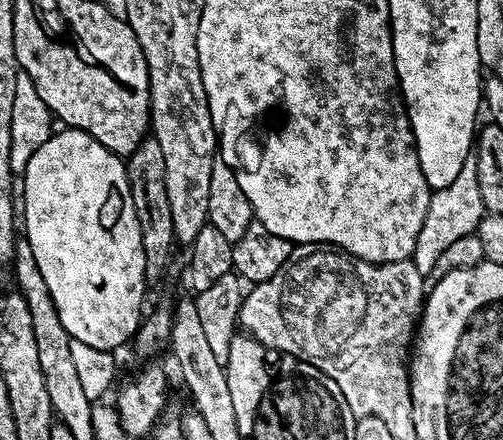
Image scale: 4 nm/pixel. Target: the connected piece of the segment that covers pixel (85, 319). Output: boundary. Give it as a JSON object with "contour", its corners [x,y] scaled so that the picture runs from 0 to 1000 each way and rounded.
{"contour":[[[125,289],[123,300],[109,298],[64,350],[64,368],[56,368],[52,389],[40,400],[40,445],[52,452],[52,536],[50,552],[60,557],[64,580],[70,586],[72,605],[87,627],[89,648],[109,686],[109,700],[117,709],[119,732],[125,734],[127,750],[139,761],[141,773],[167,777],[167,786],[183,786],[191,795],[227,800],[241,782],[250,782],[268,770],[274,759],[274,739],[286,725],[282,709],[282,680],[290,673],[294,648],[290,643],[290,607],[286,605],[286,559],[278,550],[278,505],[270,495],[270,468],[262,459],[262,432],[254,423],[254,395],[245,357],[233,355],[223,341],[199,332],[191,314],[183,314],[171,300],[161,300],[157,291]]]}

